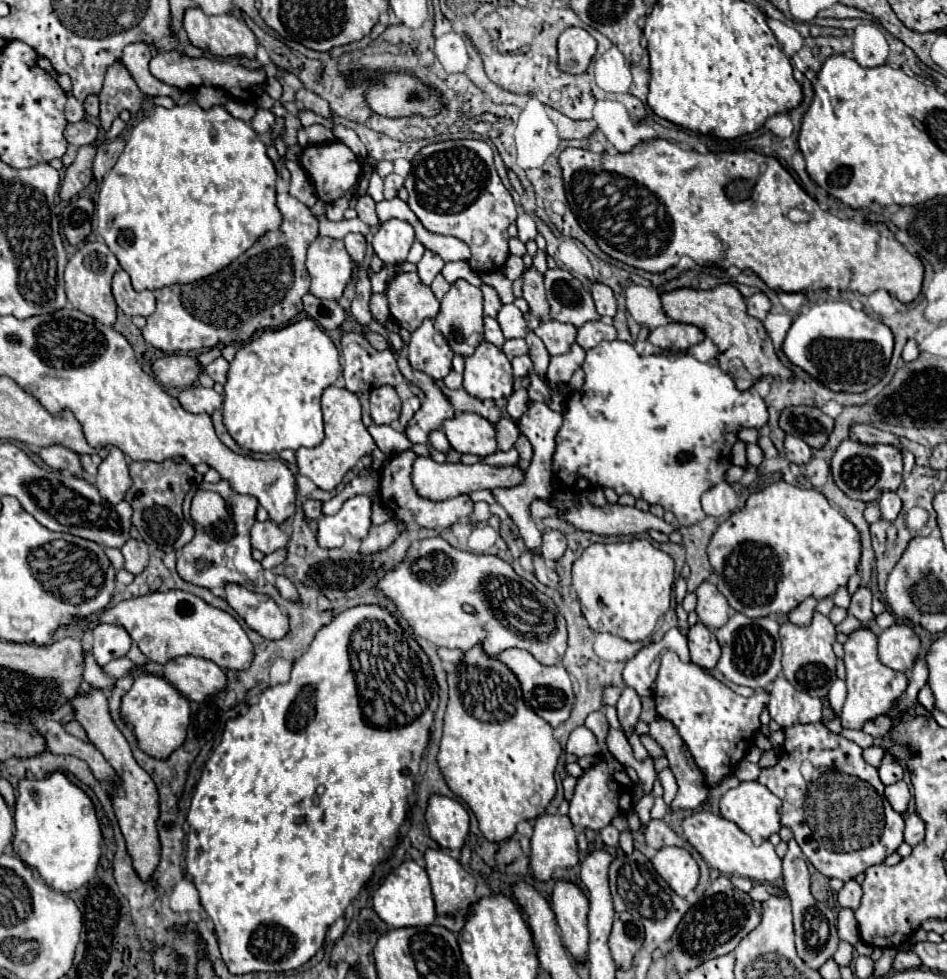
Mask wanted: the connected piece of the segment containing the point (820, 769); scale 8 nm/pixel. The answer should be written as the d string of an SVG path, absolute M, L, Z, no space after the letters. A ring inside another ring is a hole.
M823 722L795 724L791 728L785 728L783 734L785 734L785 742L783 742L779 762L771 768L765 768L759 776L759 782L765 784L771 792L775 792L781 798L783 802L781 826L787 826L793 832L797 844L801 846L809 862L823 876L839 878L847 882L847 880L853 880L857 874L865 872L869 866L881 864L887 856L891 856L903 842L905 822L903 822L903 816L895 812L885 800L883 796L885 786L881 784L877 770L863 760L861 756L863 750L859 746L855 748L849 740L831 732ZM843 774L847 778L841 778ZM849 776L853 776L855 780L851 780ZM861 782L871 786L871 792L865 792L863 788L861 806L857 806L857 800L859 800L857 788ZM791 784L797 786L799 794L789 798L787 790ZM809 822L811 824L815 822L815 824L811 826ZM873 826L883 826L879 840L867 848L857 850L861 842L871 840L867 838L867 834L873 832Z

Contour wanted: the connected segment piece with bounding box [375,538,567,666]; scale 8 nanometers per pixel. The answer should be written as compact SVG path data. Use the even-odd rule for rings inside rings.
M427 538L419 544L419 548L409 548L399 566L387 570L385 576L375 584L375 588L385 598L393 600L397 612L403 616L403 620L409 624L415 636L421 636L435 646L459 648L465 652L477 642L483 642L485 652L489 652L491 656L497 656L509 648L523 648L547 666L555 664L567 648L565 620L547 594L539 592L531 582L519 578L515 570L499 556L463 552L449 546L443 538ZM463 604L471 604L477 610L477 614L465 614L461 608Z

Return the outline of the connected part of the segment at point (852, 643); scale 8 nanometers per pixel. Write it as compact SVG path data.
M859 628L849 634L845 642L845 668L847 668L847 700L841 710L839 722L843 728L861 730L865 722L875 720L877 716L891 712L893 702L899 700L907 688L907 678L901 672L895 672L879 662L877 658L877 636L871 628Z

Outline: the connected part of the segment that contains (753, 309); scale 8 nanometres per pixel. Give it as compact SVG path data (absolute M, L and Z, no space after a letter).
M753 294L751 298L747 298L747 314L757 318L757 320L765 320L767 314L771 310L771 302L765 294Z

